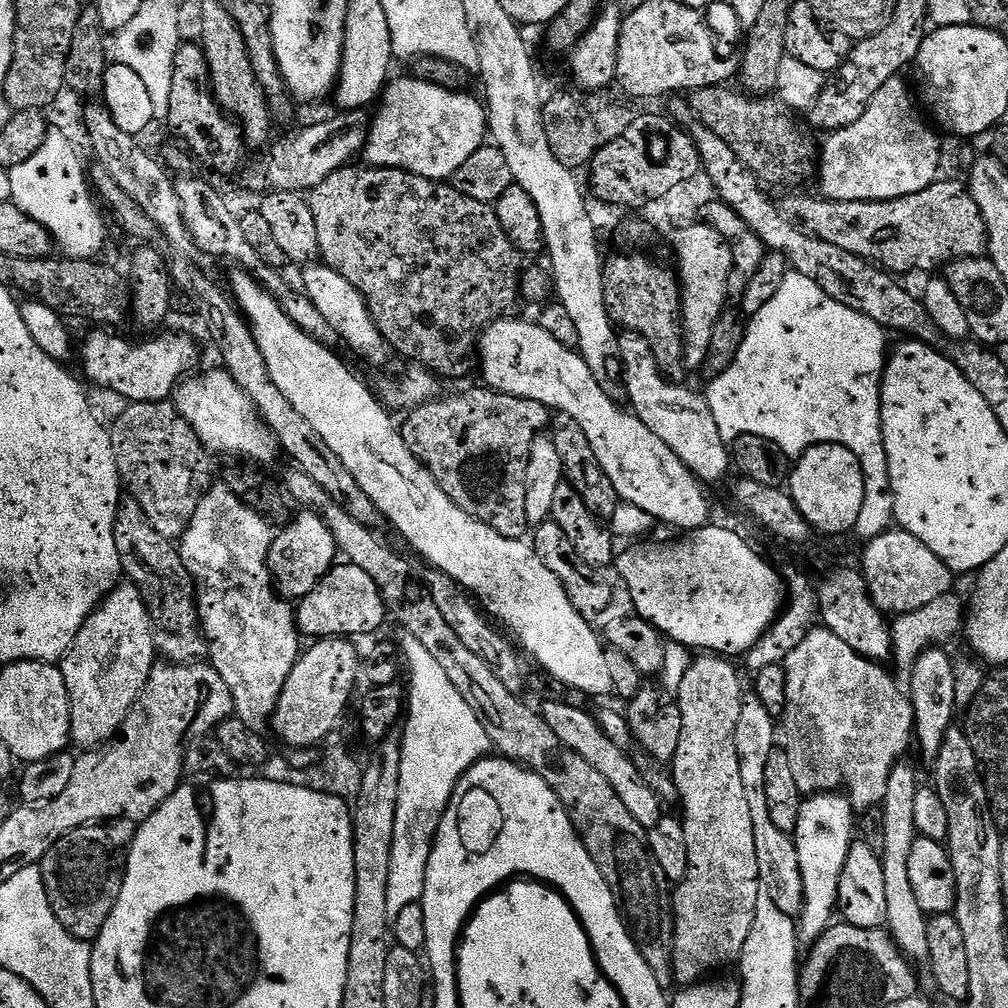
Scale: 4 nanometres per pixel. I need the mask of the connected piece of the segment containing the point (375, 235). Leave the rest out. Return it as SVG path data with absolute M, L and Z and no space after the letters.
M356 167L340 168L334 174L330 174L330 178L326 178L326 182L313 188L310 193L323 263L346 278L364 295L378 330L388 340L388 343L394 346L397 353L401 352L405 356L405 361L427 368L428 371L436 373L437 377L443 378L445 381L447 381L446 379L460 380L463 376L470 375L471 372L474 372L473 356L477 351L478 341L484 329L496 323L497 320L511 317L515 313L512 311L515 310L516 303L521 303L520 282L522 269L525 267L525 257L516 249L514 242L510 242L510 238L506 238L506 230L502 230L502 222L498 222L493 205L483 204L474 198L466 198L466 194L462 194L458 189L452 187L451 183L427 180L401 168Z

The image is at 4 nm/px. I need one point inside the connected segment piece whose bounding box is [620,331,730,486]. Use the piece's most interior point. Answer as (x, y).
(683, 419)

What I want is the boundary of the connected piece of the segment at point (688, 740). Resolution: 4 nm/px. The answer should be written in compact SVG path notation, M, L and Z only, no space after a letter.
M700 654L691 661L682 679L678 691L678 703L682 710L682 738L678 742L678 750L670 761L670 775L676 783L678 804L684 807L682 823L686 830L686 846L690 850L690 866L688 877L680 884L675 885L672 894L672 913L676 919L674 926L674 958L672 959L672 975L675 983L680 986L701 983L705 978L711 977L719 968L727 964L735 965L740 959L742 950L746 946L746 938L750 938L750 930L754 930L754 914L758 910L758 894L762 890L760 882L760 867L758 866L758 850L754 850L754 818L750 818L750 802L746 802L746 786L742 786L742 774L740 773L740 759L738 758L738 746L736 735L738 734L738 714L742 714L742 702L746 695L746 689L740 685L740 676L731 659L719 654Z

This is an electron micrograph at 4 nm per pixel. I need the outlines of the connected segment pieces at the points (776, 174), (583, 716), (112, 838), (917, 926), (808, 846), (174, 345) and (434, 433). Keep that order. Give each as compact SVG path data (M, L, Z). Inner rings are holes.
M709 86L695 89L691 93L690 103L698 119L707 128L714 130L746 167L765 185L768 184L804 184L818 172L818 140L811 136L803 123L796 121L797 113L788 108L775 95L754 96L743 90L728 88L732 86Z
M543 701L542 704L542 715L546 726L550 726L550 730L554 730L554 734L558 734L558 738L562 738L565 746L574 750L574 754L582 754L582 758L586 758L586 762L590 762L590 766L594 766L594 770L598 770L598 774L602 774L602 778L606 778L606 782L610 782L610 786L614 786L614 794L618 794L618 798L622 798L626 810L630 810L630 814L634 814L634 818L638 818L638 822L643 828L653 828L660 821L662 815L660 797L640 775L640 769L636 767L635 759L631 755L628 757L629 753L617 746L600 729L599 719L593 713L591 716L590 713L591 711L588 710L572 709L570 706L563 705L562 702Z
M123 819L76 828L40 861L38 867L56 920L76 940L94 942L102 926L106 926L106 918L110 918L124 885L128 849L132 847L137 827L137 821Z
M908 762L896 764L890 774L890 782L886 786L886 798L882 805L885 814L886 850L880 856L880 861L882 882L886 882L887 931L891 932L892 941L899 946L909 961L924 966L927 965L930 954L930 942L926 938L929 917L924 915L922 906L918 906L918 898L914 895L910 883L910 850L914 850L914 842L918 838L914 822L914 798L917 789L915 770L908 765Z
M812 794L801 803L798 826L794 833L802 870L804 908L798 917L798 940L801 945L815 944L833 923L840 898L840 879L846 866L846 854L854 843L854 809L844 794Z
M92 330L84 340L84 349L79 349L78 360L84 363L84 372L97 384L98 387L108 387L110 391L117 392L124 399L124 402L141 404L142 402L158 402L168 400L175 393L177 384L185 379L193 371L192 368L200 360L200 348L184 332L168 332L157 335L157 340L152 340L149 344L131 344L128 340L111 340L107 336L107 331Z
M487 386L479 387L457 396L445 395L421 408L411 409L407 413L408 421L402 424L404 441L463 512L506 538L524 540L530 532L526 518L526 466L537 436L549 427L550 409L542 406L542 402L519 400L517 396L494 392Z

